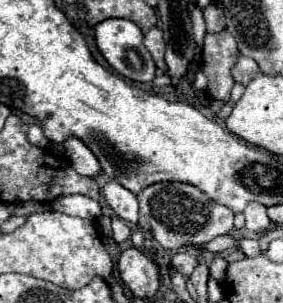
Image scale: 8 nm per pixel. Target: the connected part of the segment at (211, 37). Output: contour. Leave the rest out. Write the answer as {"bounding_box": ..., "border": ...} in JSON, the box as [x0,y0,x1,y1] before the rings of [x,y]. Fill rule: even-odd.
{"bounding_box":[202,30,238,101],"border":[[[223,30],[217,34],[206,34],[202,51],[202,71],[208,77],[208,93],[216,101],[230,101],[230,89],[234,79],[230,67],[236,61],[238,47],[229,32]]]}

